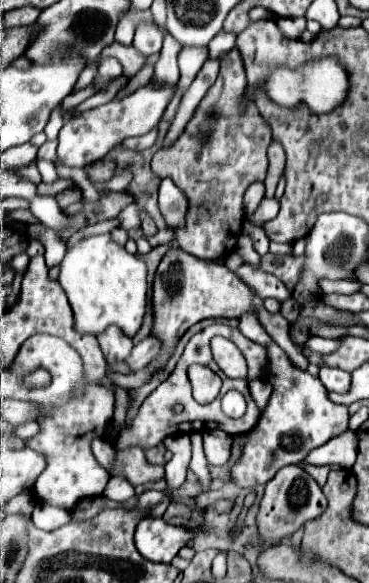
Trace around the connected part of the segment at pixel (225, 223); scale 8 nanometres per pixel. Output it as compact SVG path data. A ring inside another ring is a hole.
M233 49L227 55L223 55L221 71L215 85L207 91L207 95L199 103L183 135L177 139L177 143L171 149L157 151L151 161L153 173L157 177L171 177L187 199L185 225L175 229L175 241L183 251L189 251L199 259L215 261L235 251L245 221L243 193L251 183L263 181L267 175L267 147L271 143L271 129L267 127L267 123L263 123L263 117L259 115L255 103L245 105L245 87L247 87L247 77L243 75L243 61L239 59L239 51Z

